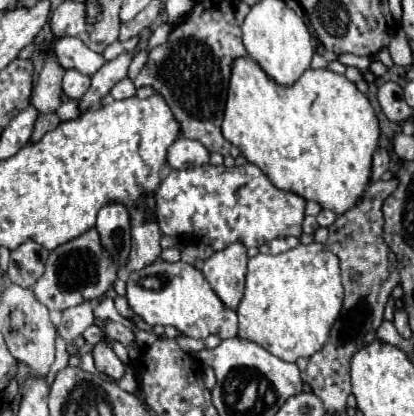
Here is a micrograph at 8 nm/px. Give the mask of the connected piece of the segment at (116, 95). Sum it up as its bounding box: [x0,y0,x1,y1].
[111,77,135,99]

